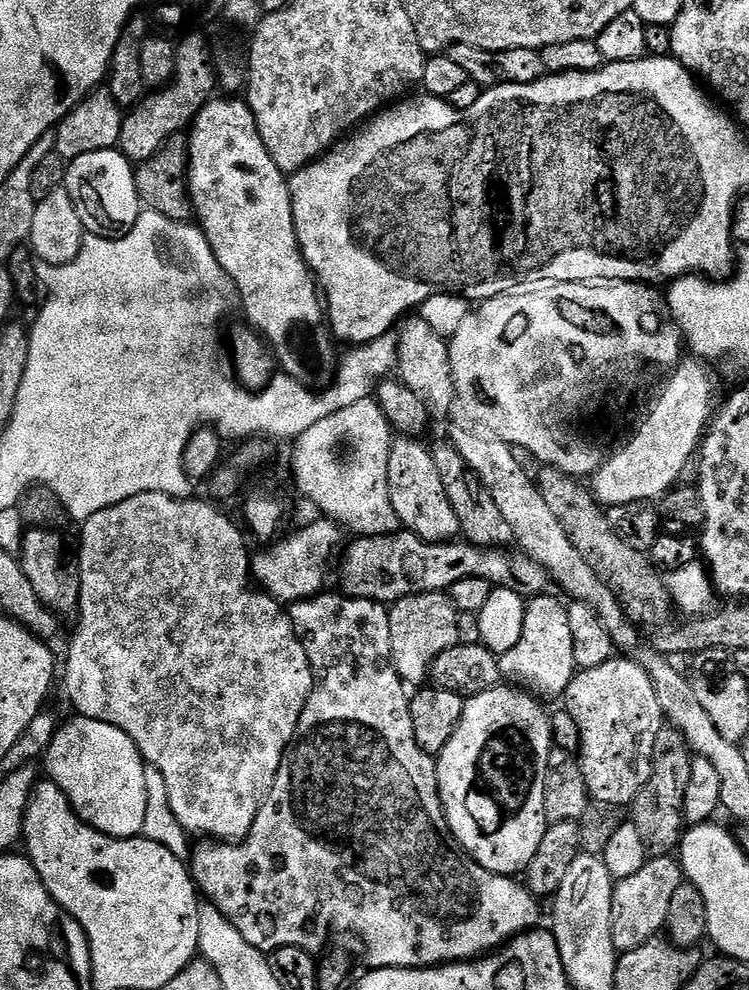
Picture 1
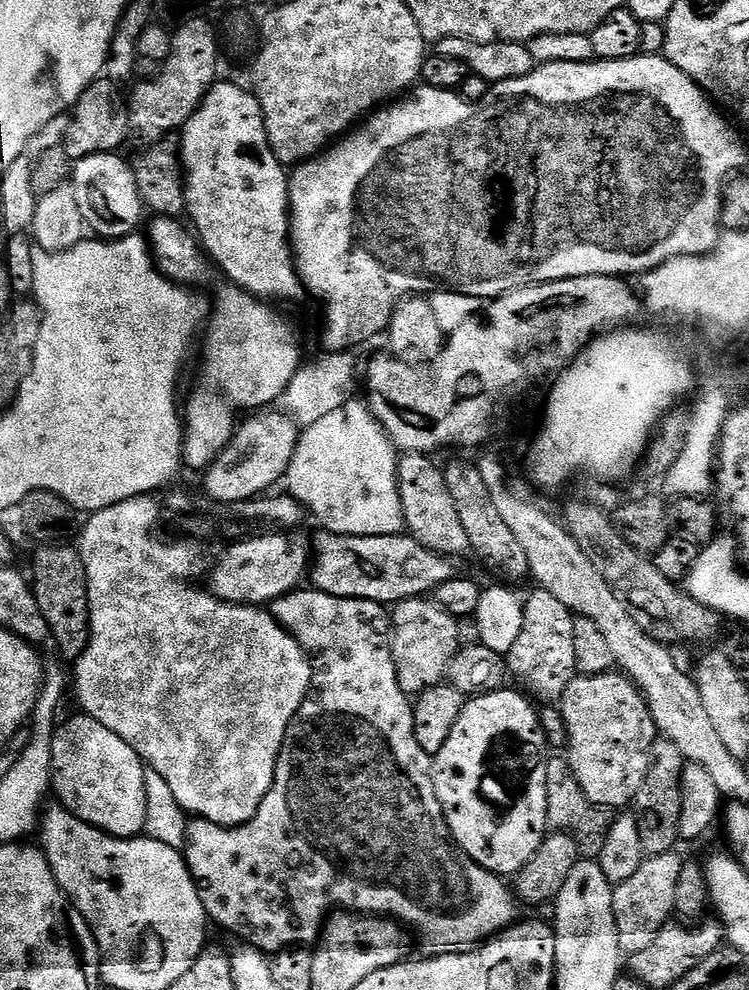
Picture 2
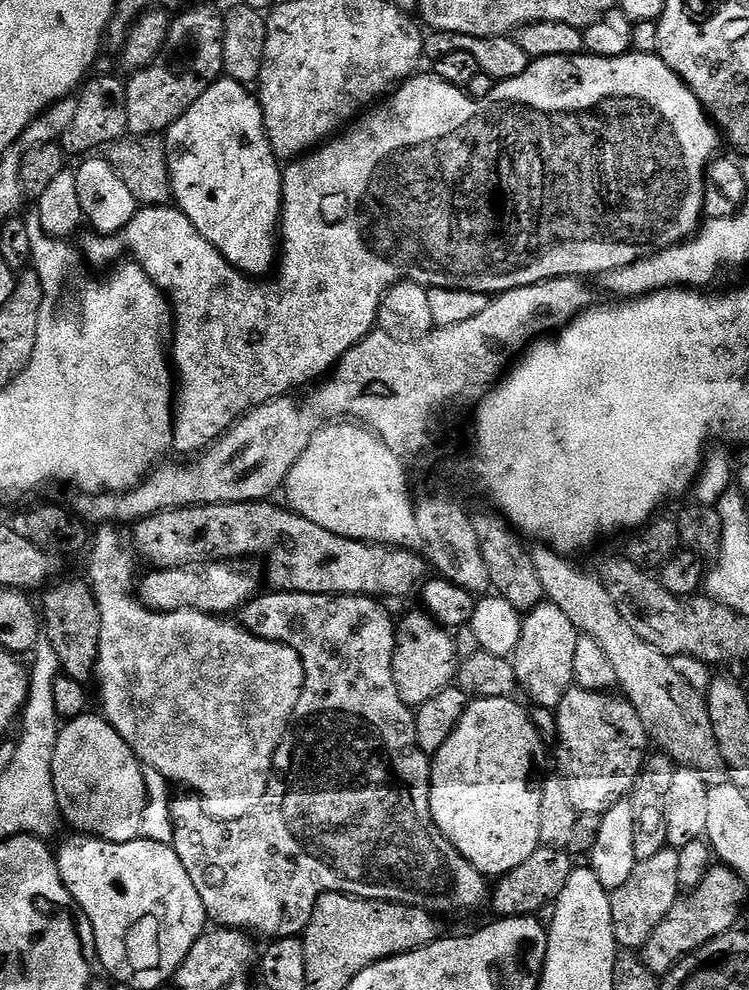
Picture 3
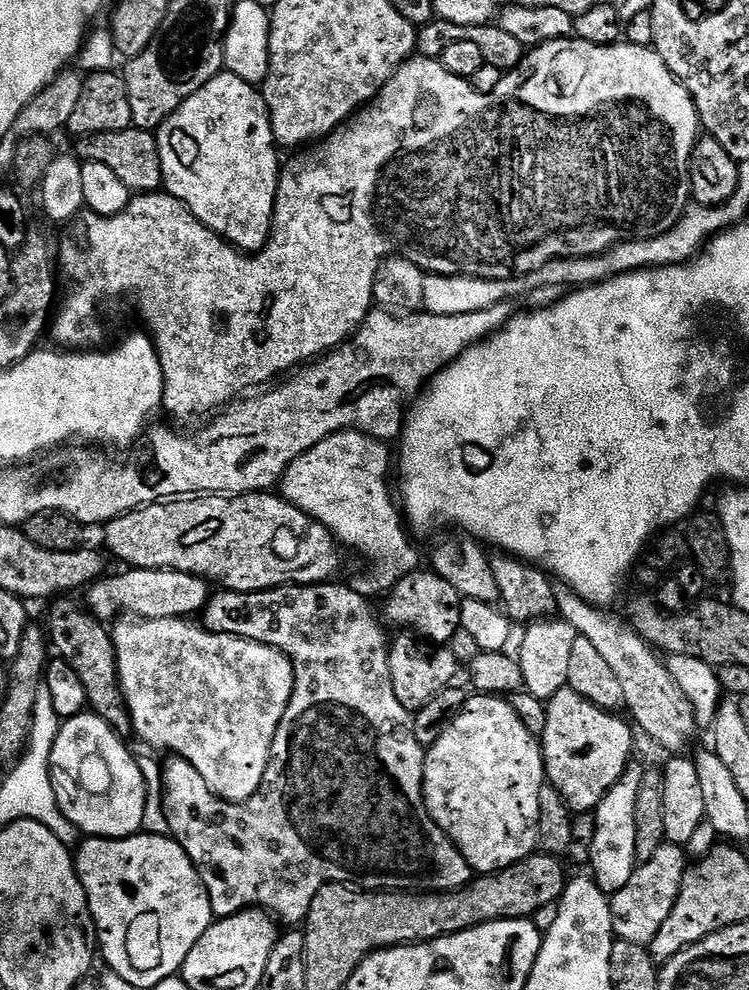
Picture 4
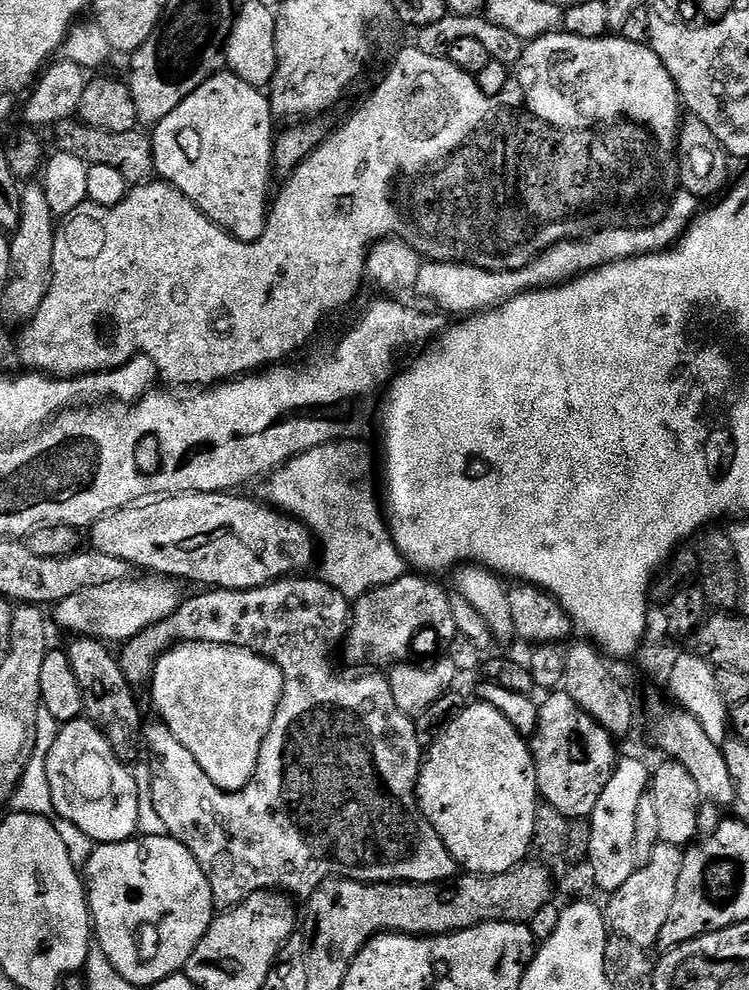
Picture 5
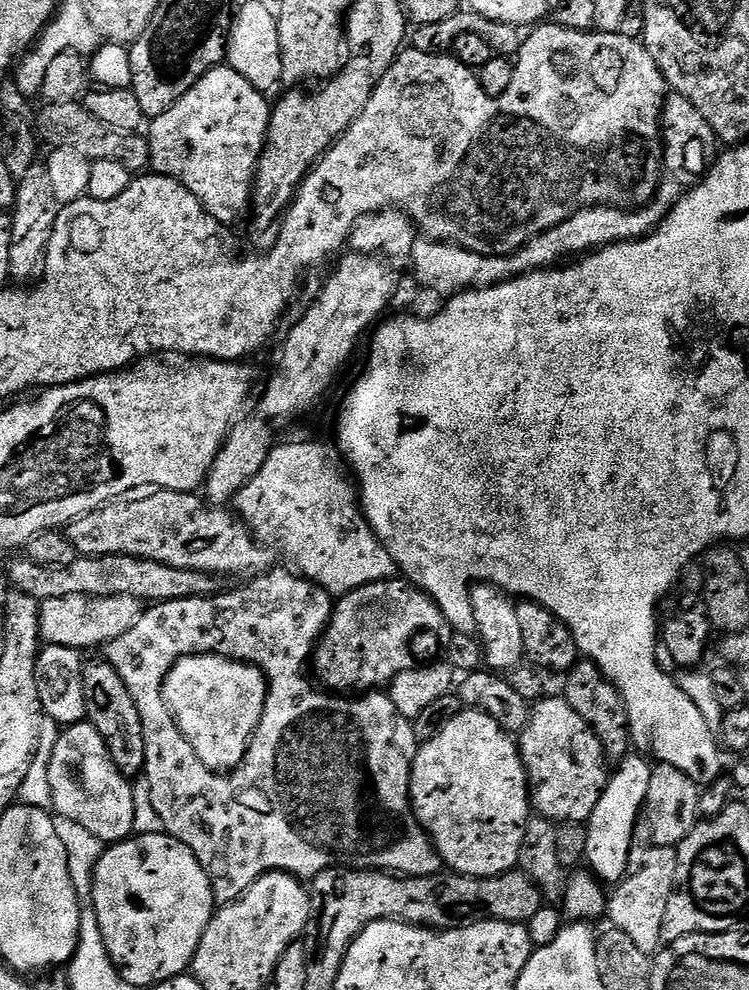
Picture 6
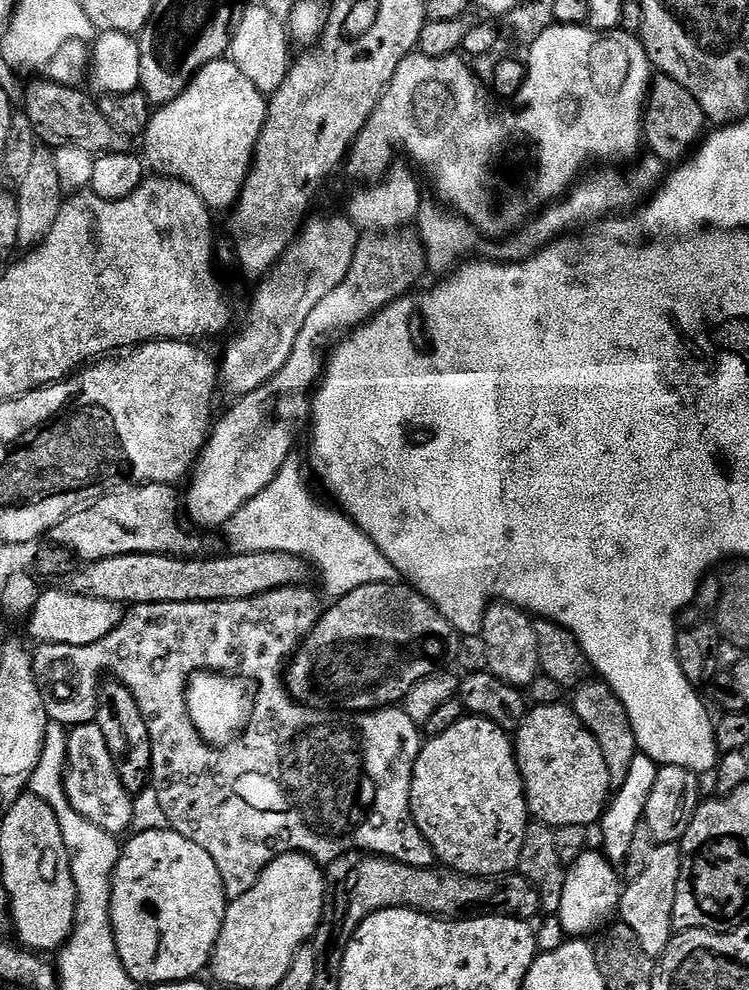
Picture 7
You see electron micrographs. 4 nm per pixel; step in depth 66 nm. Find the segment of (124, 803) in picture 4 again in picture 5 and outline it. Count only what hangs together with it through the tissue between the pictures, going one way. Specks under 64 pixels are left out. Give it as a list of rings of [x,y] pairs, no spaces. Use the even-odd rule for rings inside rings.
[[[87,718],[67,721],[59,729],[57,741],[51,747],[46,774],[49,775],[52,809],[59,819],[74,822],[82,834],[86,834],[96,844],[117,844],[123,840],[133,839],[138,826],[138,786],[133,769],[117,758],[110,750],[110,742]]]

